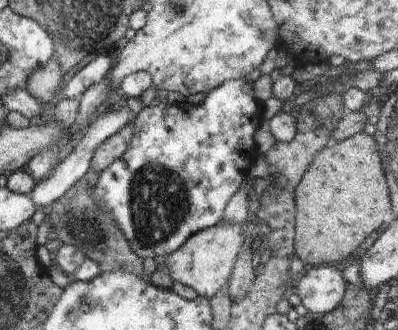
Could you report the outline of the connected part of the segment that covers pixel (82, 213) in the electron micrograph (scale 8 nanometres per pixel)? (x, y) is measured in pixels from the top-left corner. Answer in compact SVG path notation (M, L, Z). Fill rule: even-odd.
M89 169L62 198L51 204L48 215L50 226L58 234L58 240L62 241L64 245L80 248L85 257L98 264L100 272L126 270L126 272L132 272L141 277L143 259L132 252L126 236L120 232L120 228L110 218L110 214L102 208L102 202L96 200L94 186L96 186L98 178L100 178L100 174Z

